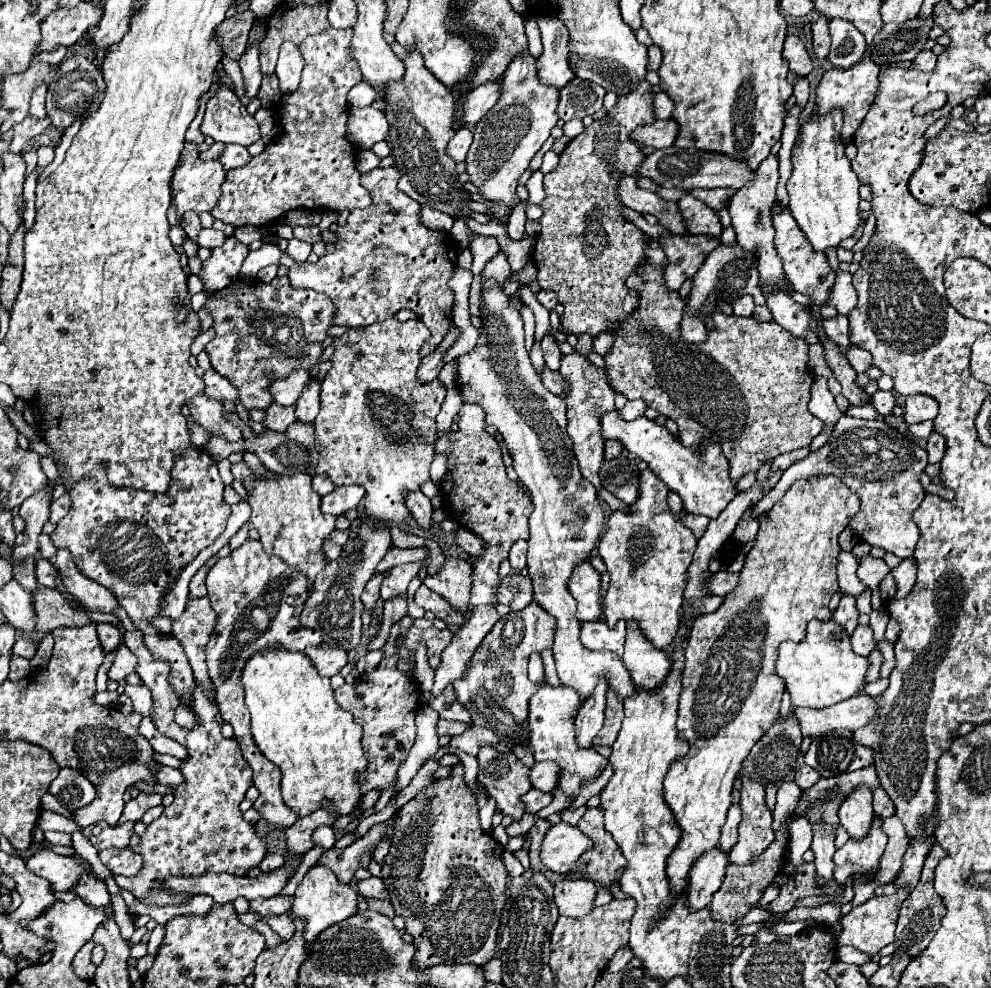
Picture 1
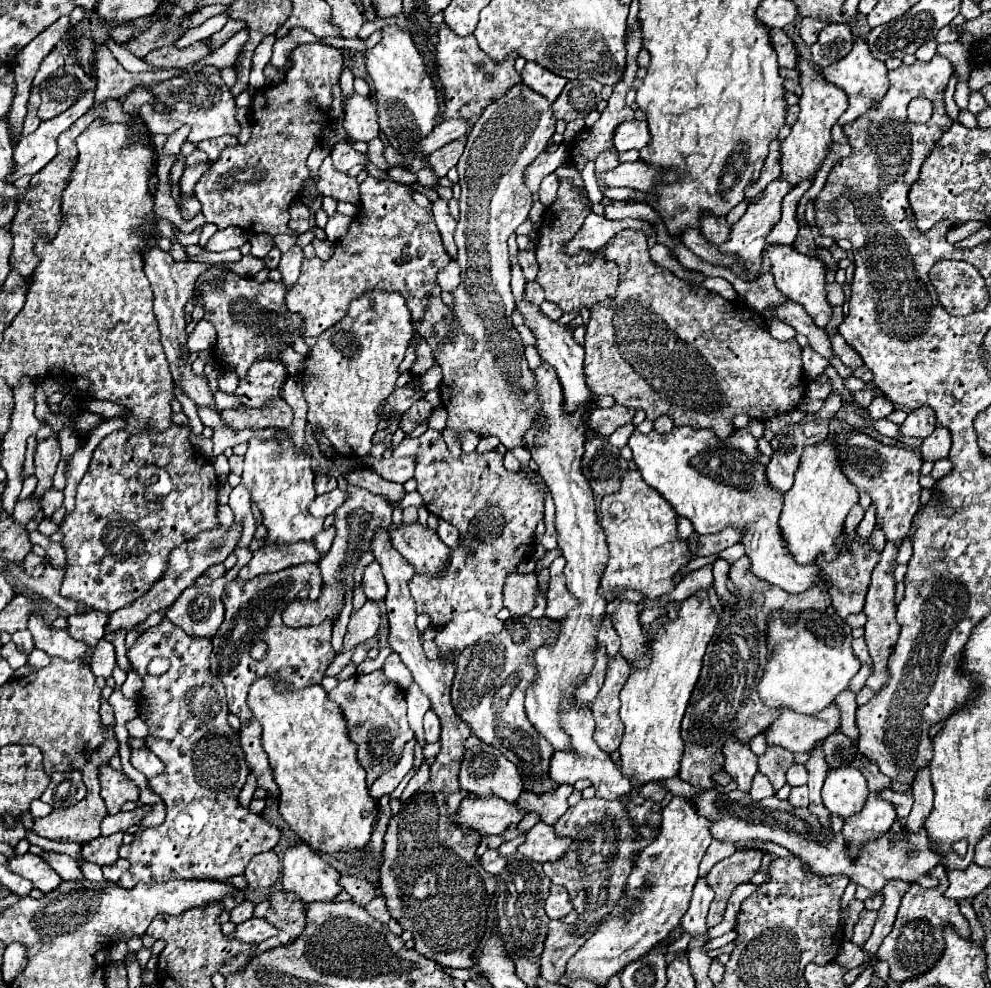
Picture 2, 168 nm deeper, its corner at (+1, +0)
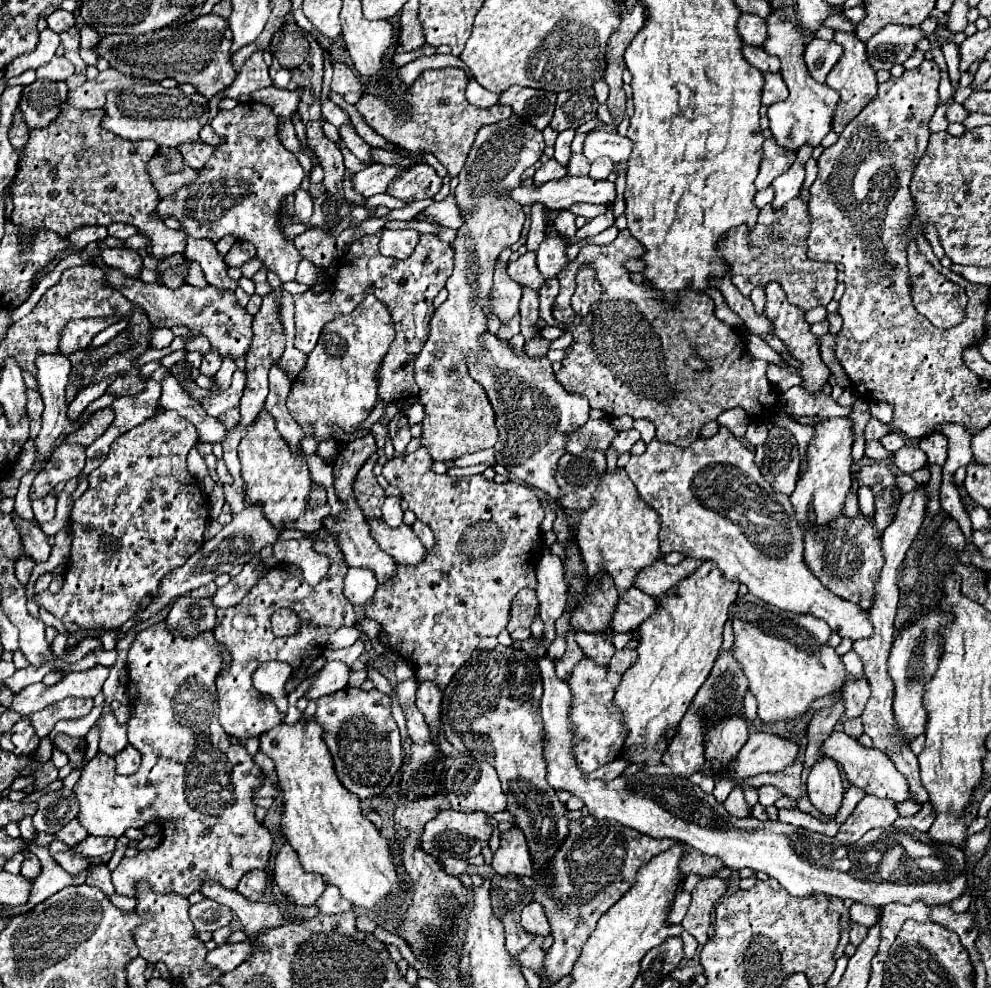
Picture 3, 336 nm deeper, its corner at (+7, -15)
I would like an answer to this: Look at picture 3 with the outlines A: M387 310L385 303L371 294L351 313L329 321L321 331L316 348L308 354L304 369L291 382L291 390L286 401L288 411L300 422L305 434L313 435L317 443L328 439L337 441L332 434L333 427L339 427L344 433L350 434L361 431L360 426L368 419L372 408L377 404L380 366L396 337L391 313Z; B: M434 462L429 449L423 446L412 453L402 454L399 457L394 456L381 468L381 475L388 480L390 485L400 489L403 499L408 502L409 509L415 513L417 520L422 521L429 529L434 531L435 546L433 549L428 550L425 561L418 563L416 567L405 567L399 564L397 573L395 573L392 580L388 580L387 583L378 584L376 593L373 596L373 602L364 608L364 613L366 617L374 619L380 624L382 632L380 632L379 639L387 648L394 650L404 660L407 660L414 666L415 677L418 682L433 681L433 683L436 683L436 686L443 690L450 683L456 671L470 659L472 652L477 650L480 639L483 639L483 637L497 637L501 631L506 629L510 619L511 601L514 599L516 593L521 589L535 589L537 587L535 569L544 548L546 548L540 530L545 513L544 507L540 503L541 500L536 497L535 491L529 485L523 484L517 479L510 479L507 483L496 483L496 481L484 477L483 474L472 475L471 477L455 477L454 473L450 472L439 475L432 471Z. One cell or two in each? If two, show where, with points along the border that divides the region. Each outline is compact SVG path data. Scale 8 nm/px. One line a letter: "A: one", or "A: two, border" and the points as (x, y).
A: one
B: one

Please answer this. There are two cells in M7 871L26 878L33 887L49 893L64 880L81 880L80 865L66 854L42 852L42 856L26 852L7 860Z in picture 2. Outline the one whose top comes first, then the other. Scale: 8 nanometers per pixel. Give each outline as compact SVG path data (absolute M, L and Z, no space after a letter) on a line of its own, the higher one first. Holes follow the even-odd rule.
M42 852L42 860L58 873L58 876L64 880L81 880L84 876L81 872L80 865L66 854L56 852Z
M26 852L22 856L14 856L7 860L7 871L21 878L26 878L33 887L42 892L49 893L60 885L62 878L48 866L40 855Z

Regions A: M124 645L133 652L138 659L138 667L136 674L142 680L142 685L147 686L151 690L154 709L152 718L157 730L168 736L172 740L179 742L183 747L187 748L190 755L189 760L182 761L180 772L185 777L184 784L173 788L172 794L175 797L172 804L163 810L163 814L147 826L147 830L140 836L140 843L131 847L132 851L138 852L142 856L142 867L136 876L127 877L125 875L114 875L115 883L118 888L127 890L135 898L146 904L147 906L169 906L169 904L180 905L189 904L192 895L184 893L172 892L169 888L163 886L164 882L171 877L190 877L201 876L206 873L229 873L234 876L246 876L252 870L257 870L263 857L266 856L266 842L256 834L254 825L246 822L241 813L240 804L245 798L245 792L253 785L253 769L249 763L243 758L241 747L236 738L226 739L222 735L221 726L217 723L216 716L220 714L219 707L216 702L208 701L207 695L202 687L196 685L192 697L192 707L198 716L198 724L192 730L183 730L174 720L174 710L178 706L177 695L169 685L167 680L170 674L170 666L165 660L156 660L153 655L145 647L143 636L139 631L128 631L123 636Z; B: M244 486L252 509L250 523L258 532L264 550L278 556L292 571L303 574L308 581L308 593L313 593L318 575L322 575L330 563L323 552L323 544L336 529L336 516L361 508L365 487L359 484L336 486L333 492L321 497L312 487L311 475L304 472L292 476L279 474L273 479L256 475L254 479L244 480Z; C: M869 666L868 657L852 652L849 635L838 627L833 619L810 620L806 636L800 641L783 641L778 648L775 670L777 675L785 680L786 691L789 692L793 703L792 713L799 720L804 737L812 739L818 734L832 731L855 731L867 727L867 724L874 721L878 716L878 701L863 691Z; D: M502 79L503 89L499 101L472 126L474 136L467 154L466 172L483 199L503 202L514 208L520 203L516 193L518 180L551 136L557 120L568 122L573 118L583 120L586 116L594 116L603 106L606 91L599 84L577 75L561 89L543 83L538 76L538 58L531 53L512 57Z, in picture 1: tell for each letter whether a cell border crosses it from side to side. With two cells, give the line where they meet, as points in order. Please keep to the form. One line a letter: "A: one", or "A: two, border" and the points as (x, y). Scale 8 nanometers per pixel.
A: one
B: two, border (322, 497), (320, 509), (324, 513), (335, 516)
C: two, border (862, 689), (858, 694), (842, 699), (827, 707), (793, 707)
D: two, border (560, 89), (558, 104), (555, 110), (560, 118)

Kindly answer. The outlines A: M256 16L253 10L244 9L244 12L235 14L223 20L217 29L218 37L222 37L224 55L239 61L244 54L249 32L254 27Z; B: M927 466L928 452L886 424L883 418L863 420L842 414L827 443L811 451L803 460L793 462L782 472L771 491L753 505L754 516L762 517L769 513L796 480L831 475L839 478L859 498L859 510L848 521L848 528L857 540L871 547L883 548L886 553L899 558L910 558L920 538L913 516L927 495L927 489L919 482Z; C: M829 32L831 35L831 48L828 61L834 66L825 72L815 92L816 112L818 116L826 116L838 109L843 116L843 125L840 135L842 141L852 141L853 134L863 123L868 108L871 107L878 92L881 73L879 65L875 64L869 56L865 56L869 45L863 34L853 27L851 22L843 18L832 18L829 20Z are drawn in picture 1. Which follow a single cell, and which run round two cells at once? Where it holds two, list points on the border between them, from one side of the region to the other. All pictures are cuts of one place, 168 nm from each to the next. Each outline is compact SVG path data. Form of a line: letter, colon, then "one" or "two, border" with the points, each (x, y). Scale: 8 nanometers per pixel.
A: one
B: one
C: two, border (865, 56), (849, 67), (833, 67)

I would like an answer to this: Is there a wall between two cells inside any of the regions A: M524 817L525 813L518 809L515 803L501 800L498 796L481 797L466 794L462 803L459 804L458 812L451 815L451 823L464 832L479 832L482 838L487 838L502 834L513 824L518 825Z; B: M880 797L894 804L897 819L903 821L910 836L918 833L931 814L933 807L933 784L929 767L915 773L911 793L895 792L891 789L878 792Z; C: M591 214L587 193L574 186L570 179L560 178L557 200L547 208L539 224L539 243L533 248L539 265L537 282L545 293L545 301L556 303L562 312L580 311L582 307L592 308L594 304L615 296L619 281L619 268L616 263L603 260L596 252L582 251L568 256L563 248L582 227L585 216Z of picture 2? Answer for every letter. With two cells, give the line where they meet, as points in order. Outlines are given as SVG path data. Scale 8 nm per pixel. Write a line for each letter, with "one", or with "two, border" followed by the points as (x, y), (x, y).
A: one
B: two, border (911, 793), (912, 805), (904, 821)
C: one

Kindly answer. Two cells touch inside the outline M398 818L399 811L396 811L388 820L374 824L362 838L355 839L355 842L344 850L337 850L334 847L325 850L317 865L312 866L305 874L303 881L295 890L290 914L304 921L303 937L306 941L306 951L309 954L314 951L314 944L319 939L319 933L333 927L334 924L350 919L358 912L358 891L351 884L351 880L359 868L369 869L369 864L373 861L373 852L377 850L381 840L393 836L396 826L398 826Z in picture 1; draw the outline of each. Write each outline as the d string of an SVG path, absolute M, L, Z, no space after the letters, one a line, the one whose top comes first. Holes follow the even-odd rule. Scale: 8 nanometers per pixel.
M396 811L388 820L374 824L362 838L355 839L355 842L344 850L334 847L325 850L317 865L327 867L339 883L352 885L351 880L359 868L369 869L369 864L373 861L373 852L377 850L381 840L393 836L398 826L398 818L399 811Z
M315 865L308 871L295 890L290 914L304 921L303 937L306 941L306 951L310 954L314 951L314 944L319 939L319 933L355 916L355 913L358 912L358 891L353 885L339 883L336 876L325 866Z

